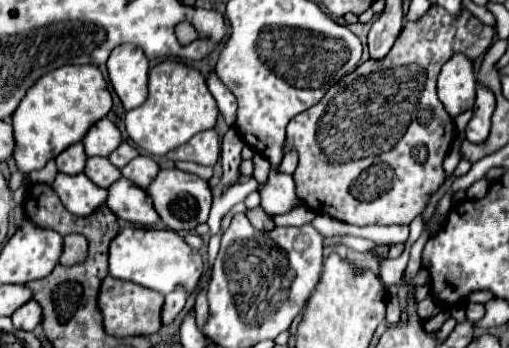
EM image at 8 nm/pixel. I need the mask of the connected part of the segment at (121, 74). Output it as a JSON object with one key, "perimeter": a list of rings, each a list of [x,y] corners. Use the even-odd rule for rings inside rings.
{"perimeter":[[[132,44],[116,46],[108,62],[110,82],[114,78],[114,92],[122,100],[124,108],[138,108],[148,96],[148,58]]]}

